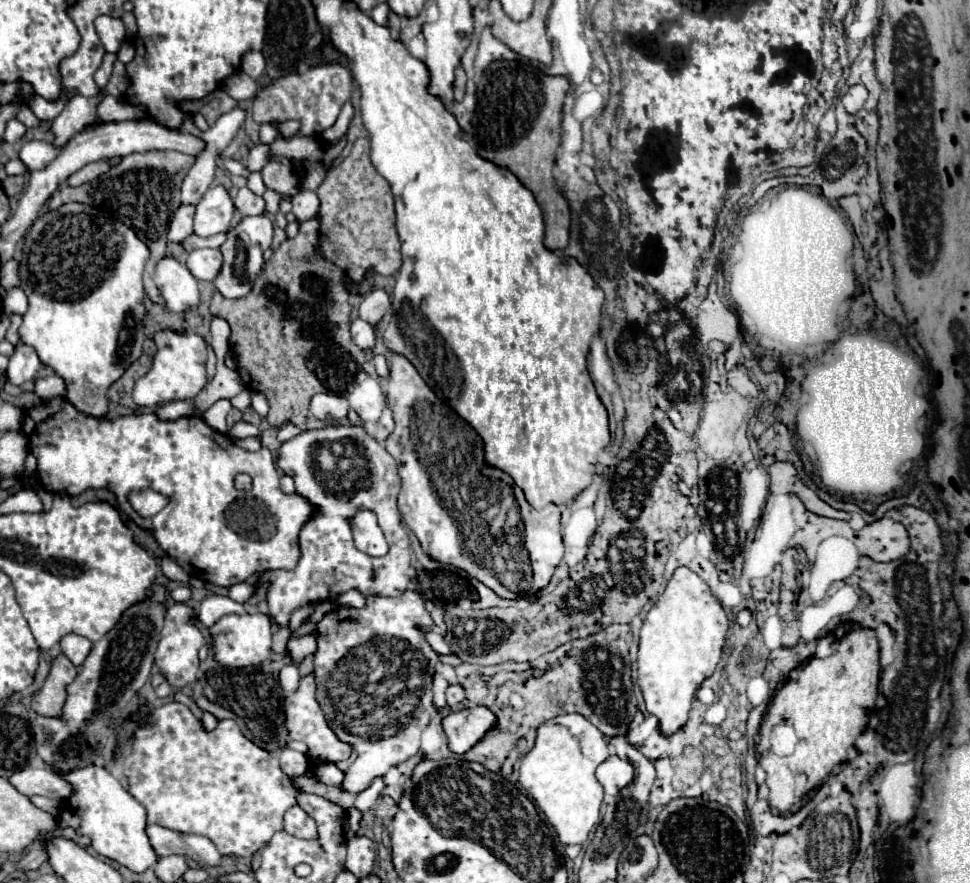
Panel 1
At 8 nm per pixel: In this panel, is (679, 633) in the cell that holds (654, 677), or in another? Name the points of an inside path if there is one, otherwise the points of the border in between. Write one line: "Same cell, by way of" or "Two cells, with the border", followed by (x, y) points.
Same cell, by way of (672, 657)

